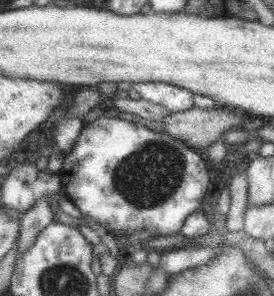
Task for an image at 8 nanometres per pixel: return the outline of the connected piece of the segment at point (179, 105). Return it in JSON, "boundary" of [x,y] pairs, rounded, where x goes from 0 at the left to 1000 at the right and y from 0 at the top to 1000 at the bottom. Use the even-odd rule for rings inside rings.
{"boundary":[[[580,277],[482,280],[478,297],[511,321],[511,331],[584,355],[624,382],[653,382],[701,358],[704,311],[675,297]]]}

